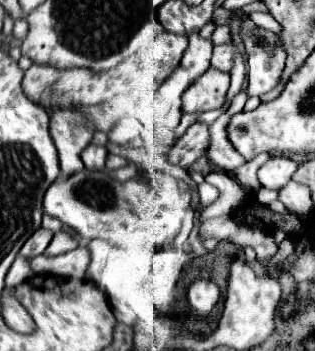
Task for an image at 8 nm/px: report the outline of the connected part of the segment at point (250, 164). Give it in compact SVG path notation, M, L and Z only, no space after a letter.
M259 154L259 156L255 156L253 160L249 160L245 162L241 168L237 168L237 170L233 170L233 172L229 172L245 190L249 190L249 192L255 192L255 190L259 190L259 178L257 178L257 172L267 160L271 158L271 154Z

